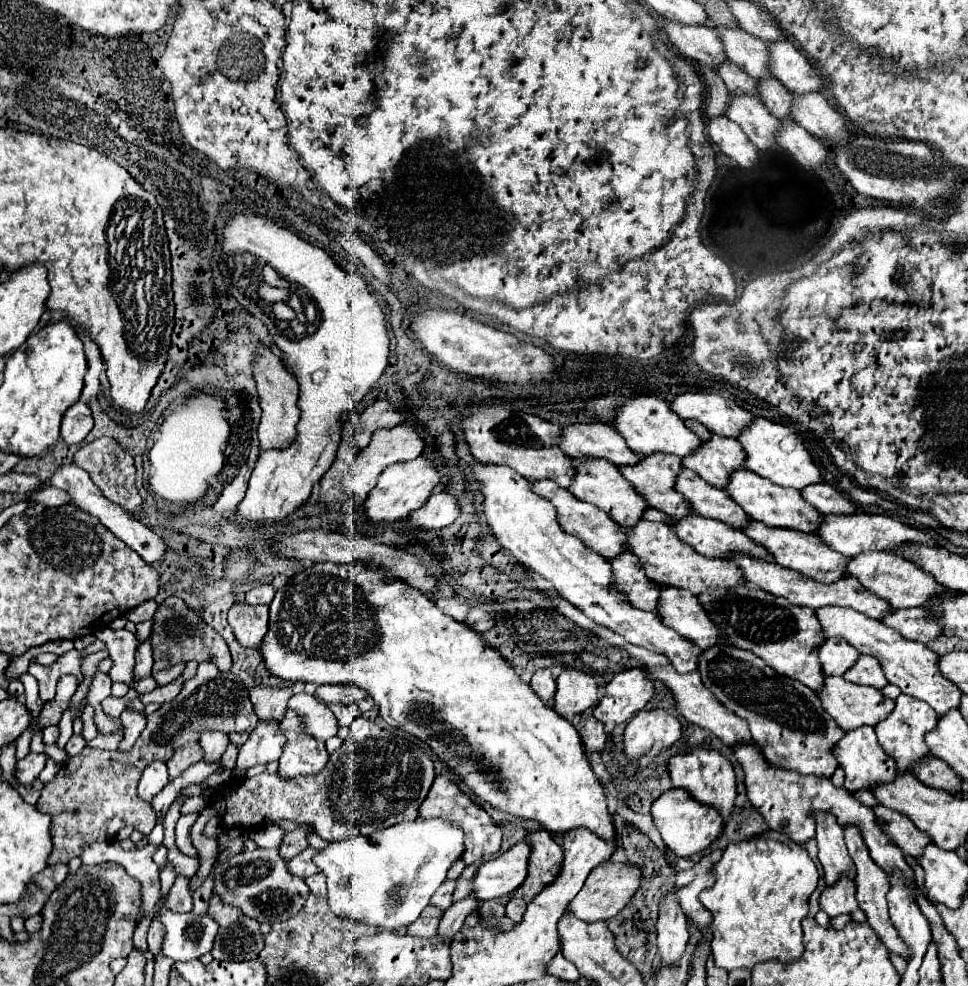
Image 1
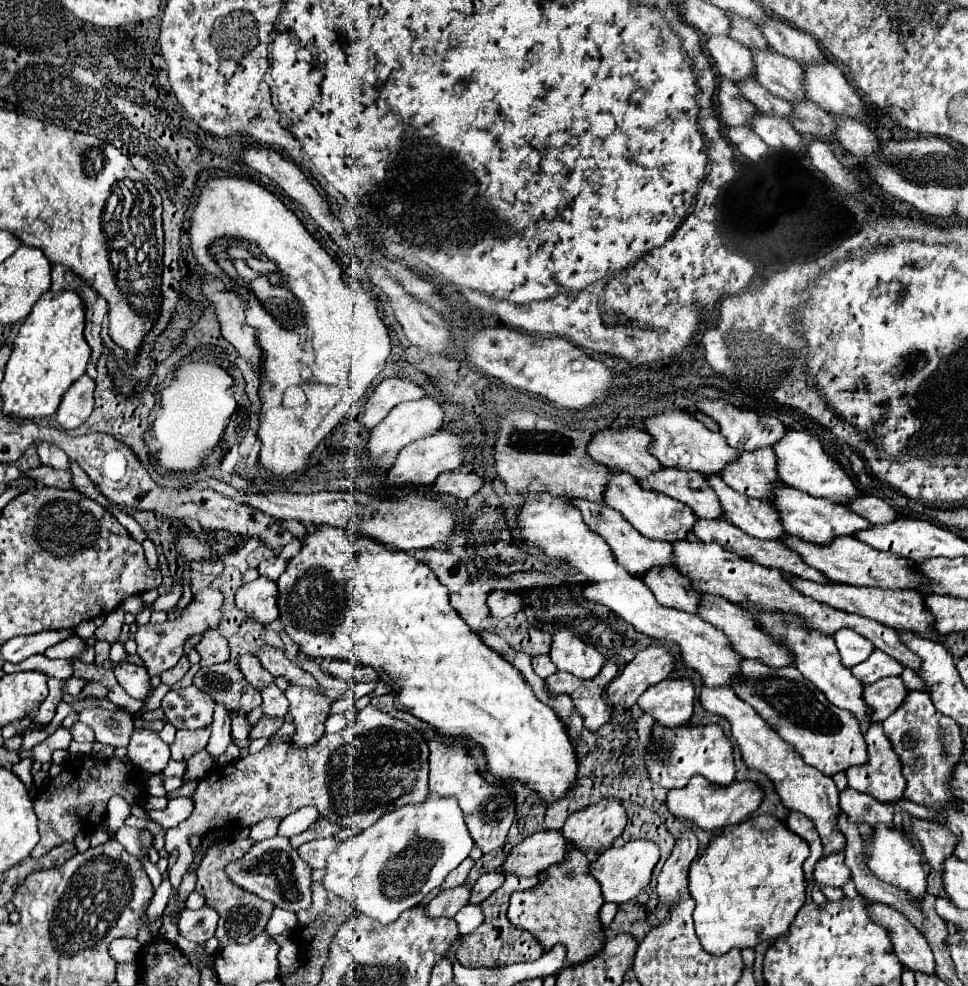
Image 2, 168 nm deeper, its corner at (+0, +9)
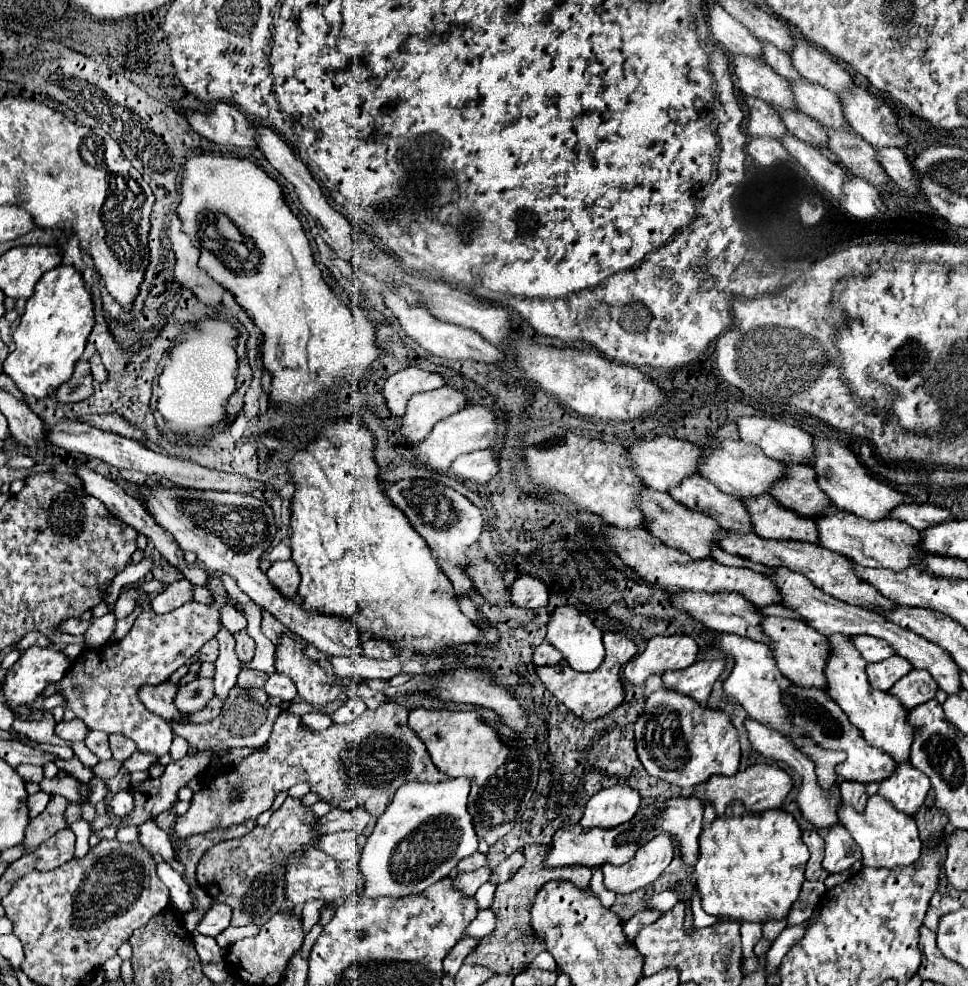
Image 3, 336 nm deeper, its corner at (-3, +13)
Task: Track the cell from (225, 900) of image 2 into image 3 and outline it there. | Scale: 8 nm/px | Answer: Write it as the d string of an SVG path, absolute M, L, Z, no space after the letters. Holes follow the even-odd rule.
M287 797L273 813L269 825L255 827L253 833L247 833L245 837L221 841L201 857L197 865L197 883L213 897L213 901L233 909L233 927L265 925L265 921L281 909L285 901L281 865L291 853L301 851L303 845L317 843L317 837L313 837L313 823L315 817L309 813L309 807L303 807L299 799Z

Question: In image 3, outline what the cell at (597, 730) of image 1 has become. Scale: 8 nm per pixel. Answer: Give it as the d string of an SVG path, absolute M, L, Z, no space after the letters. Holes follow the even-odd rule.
M605 633L603 635L605 645L605 659L597 671L591 673L579 673L573 671L565 661L553 665L553 667L537 667L537 675L541 683L579 719L583 721L595 721L599 717L605 717L613 709L617 709L623 701L623 687L621 687L621 669L623 665L637 653L637 647L631 639L619 633Z

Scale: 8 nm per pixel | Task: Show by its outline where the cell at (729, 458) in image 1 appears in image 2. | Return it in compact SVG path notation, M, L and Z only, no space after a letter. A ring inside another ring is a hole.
M764 447L758 451L740 451L738 465L730 465L730 469L722 473L722 479L738 493L772 501L772 485L782 485L776 465L778 461L772 447Z

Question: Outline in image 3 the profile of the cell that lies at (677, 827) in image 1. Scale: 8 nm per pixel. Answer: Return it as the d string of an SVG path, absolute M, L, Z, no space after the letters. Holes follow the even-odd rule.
M751 765L735 773L733 777L723 777L723 775L709 777L709 781L695 787L693 797L697 797L703 803L713 805L717 815L725 815L729 805L735 805L735 803L741 803L751 813L759 813L765 809L781 807L791 787L793 787L793 779L785 771L781 771L777 765Z

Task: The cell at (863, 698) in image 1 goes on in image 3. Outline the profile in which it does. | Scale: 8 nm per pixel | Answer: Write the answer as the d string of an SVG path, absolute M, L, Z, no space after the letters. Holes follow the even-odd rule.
M911 669L907 675L903 675L891 689L889 693L893 697L897 697L901 701L901 705L909 711L929 699L935 697L935 691L937 691L937 683L933 681L933 677L925 671L917 671L917 669Z

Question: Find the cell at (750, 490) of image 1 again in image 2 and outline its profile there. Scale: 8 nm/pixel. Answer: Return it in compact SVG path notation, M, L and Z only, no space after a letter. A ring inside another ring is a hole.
M784 485L774 487L774 491L776 491L776 497L774 497L772 503L780 511L784 529L792 537L798 537L802 541L808 541L808 543L814 543L814 545L830 545L840 535L856 535L858 531L872 527L870 521L866 521L864 517L856 515L846 505L834 505L830 501L822 501L822 499L810 497L808 493L802 493L798 489L784 487Z

